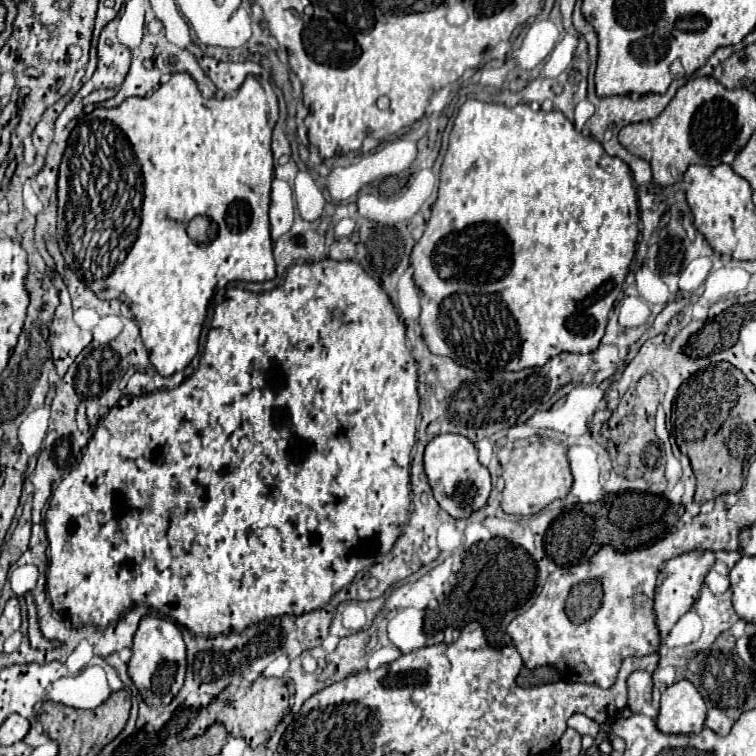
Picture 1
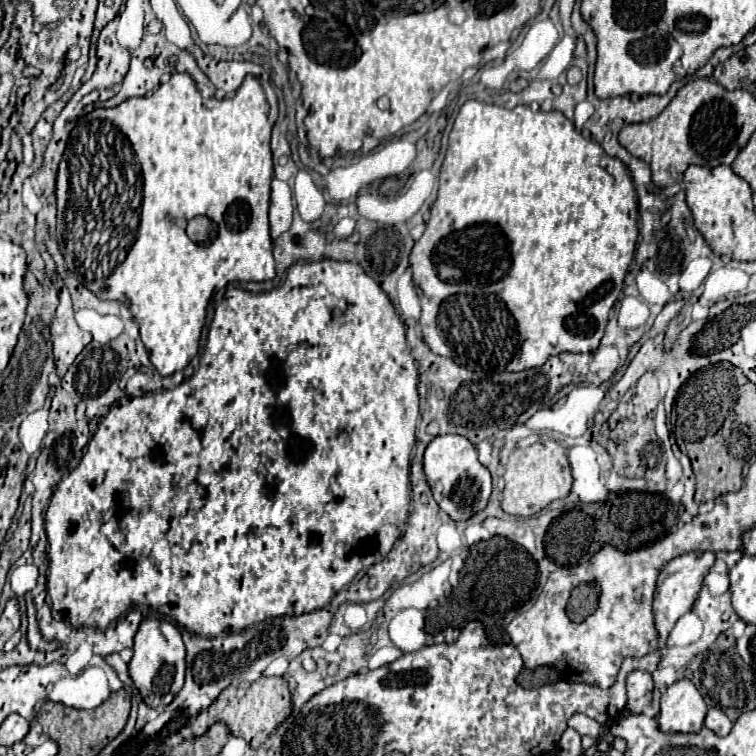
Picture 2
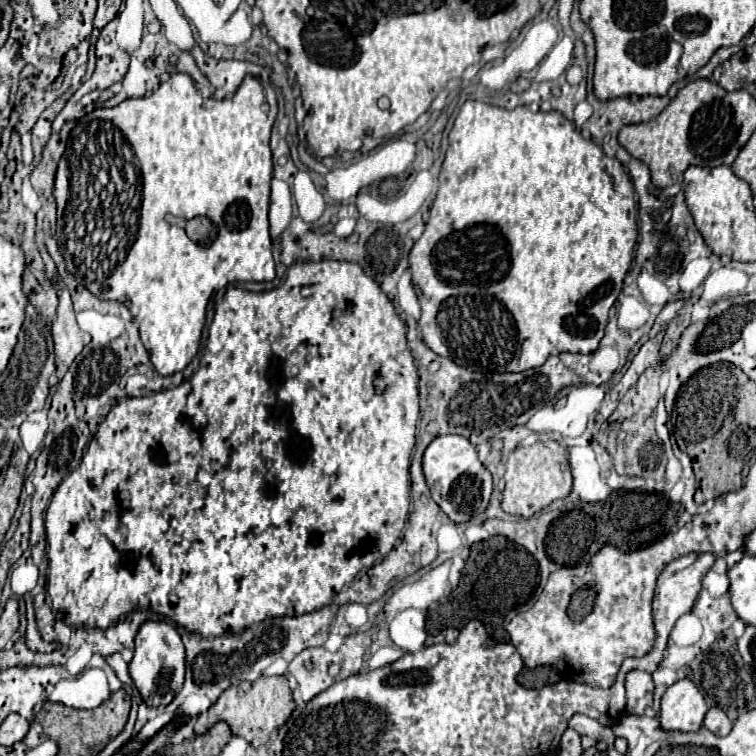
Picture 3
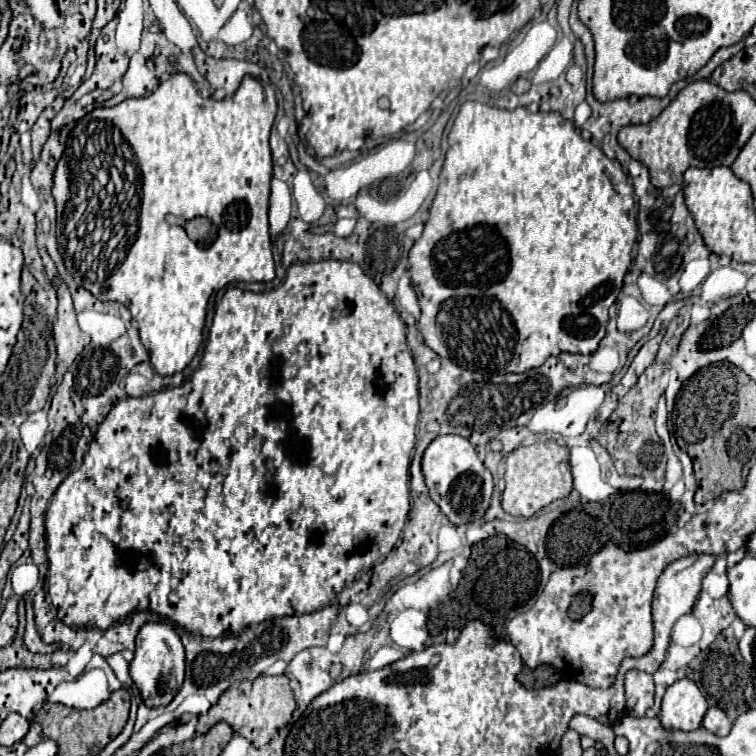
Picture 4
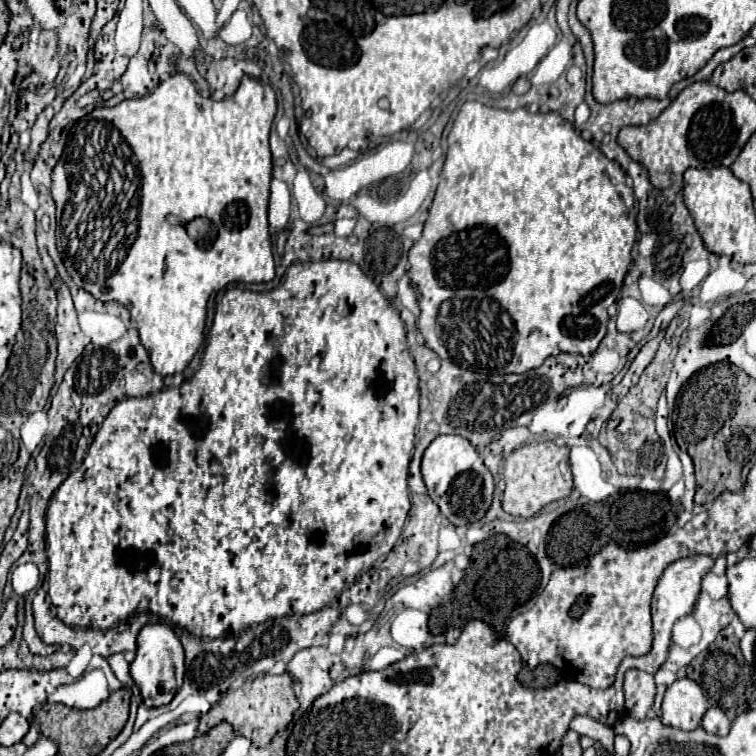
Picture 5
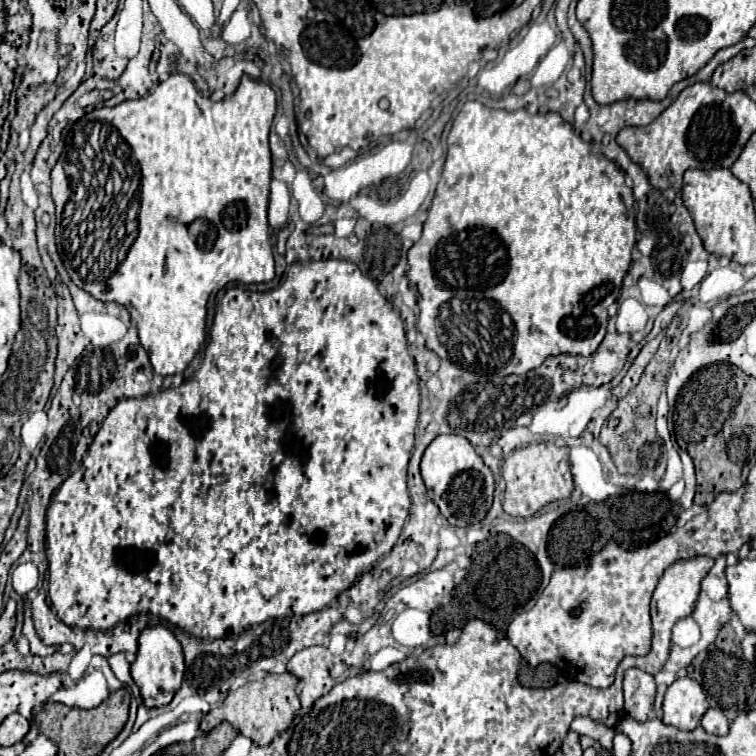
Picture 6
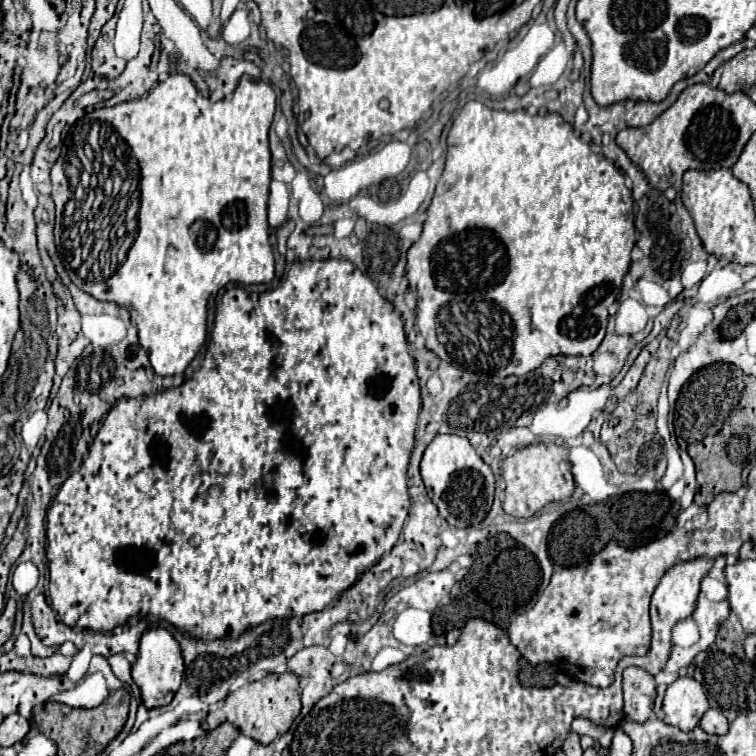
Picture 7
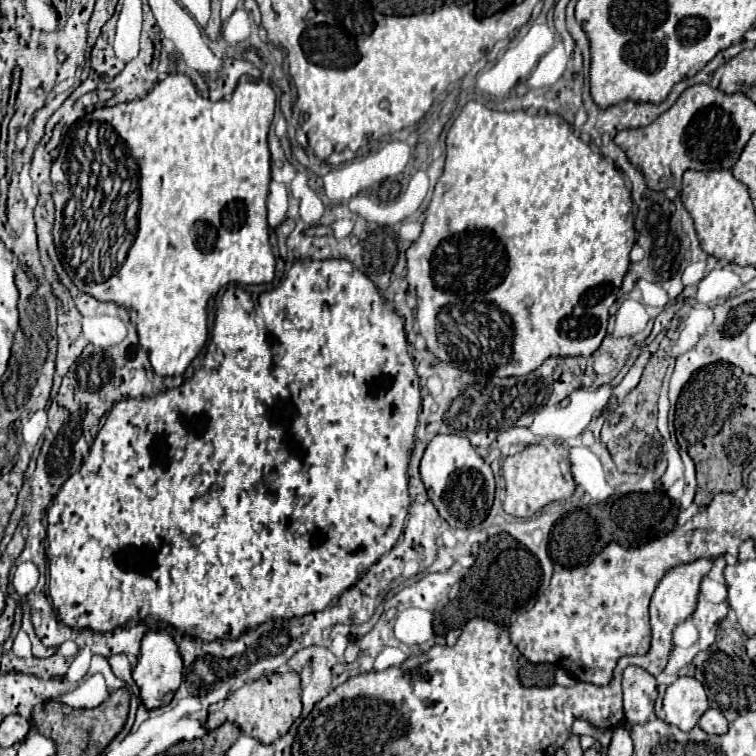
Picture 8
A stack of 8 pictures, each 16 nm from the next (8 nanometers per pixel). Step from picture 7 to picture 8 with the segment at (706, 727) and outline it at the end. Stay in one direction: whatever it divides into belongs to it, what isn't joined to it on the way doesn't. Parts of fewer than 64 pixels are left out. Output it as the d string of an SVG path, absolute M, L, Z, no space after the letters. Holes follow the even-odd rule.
M710 708L710 710L706 710L706 714L700 718L698 726L700 726L706 734L726 734L726 732L728 732L728 720L726 720L724 714L720 712L720 708Z

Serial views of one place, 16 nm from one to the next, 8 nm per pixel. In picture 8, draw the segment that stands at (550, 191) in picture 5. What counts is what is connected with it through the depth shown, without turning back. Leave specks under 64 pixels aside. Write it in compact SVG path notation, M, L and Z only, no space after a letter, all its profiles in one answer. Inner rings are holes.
M468 102L452 122L446 136L446 164L426 210L424 230L406 252L406 280L410 290L416 290L416 296L420 298L416 310L418 332L424 336L428 350L440 360L464 368L464 372L480 372L486 376L522 376L536 370L550 356L590 356L606 336L608 308L618 298L634 244L636 230L632 194L624 184L624 176L602 154L592 152L592 148L574 134L568 122L558 114L530 116L526 110L496 112L480 102Z

